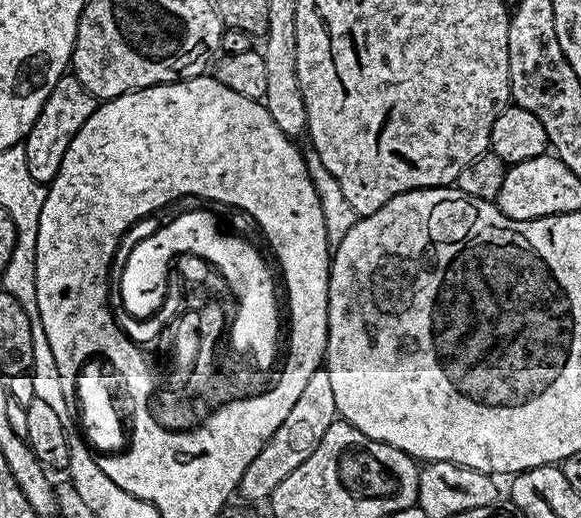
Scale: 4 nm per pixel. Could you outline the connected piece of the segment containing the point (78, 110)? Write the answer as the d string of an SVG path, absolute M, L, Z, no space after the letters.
M66 72L51 88L51 96L43 104L39 116L31 124L31 132L25 137L25 159L27 160L27 172L31 172L31 180L48 184L55 180L59 172L59 164L63 164L63 152L67 152L67 144L75 140L75 132L87 124L91 112L99 105L98 99L93 97L83 84L71 72Z

